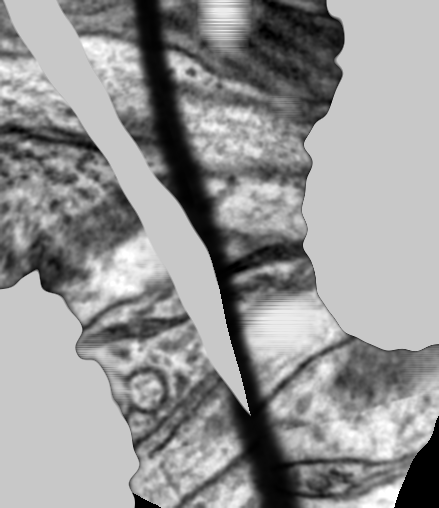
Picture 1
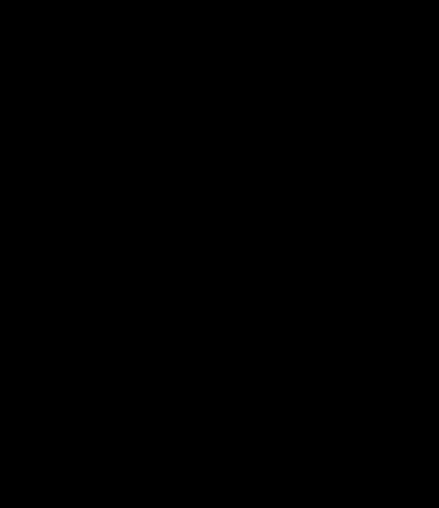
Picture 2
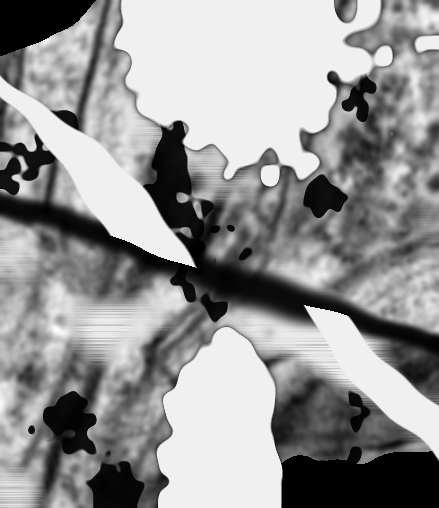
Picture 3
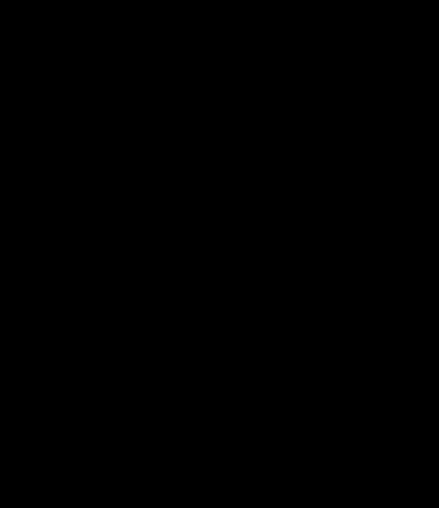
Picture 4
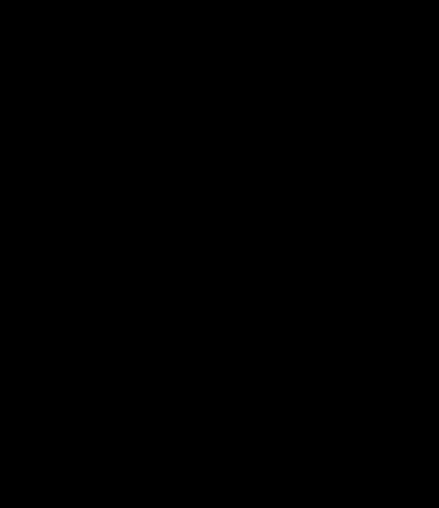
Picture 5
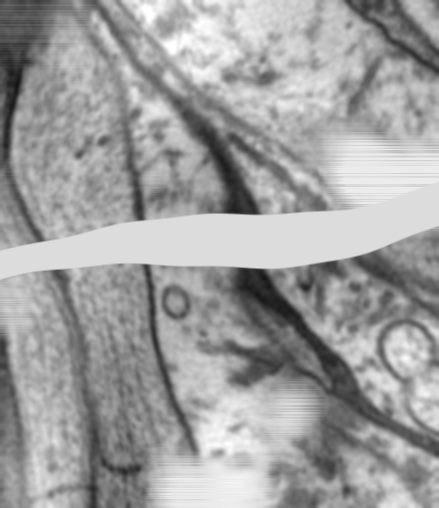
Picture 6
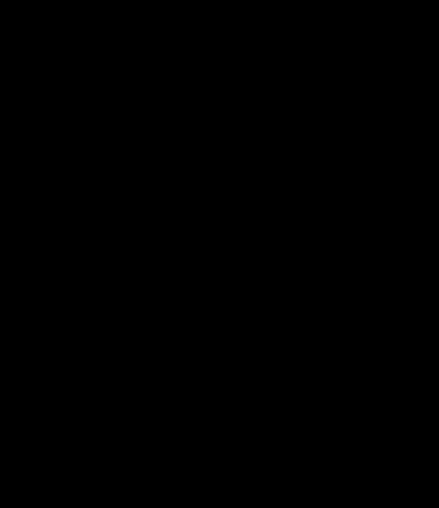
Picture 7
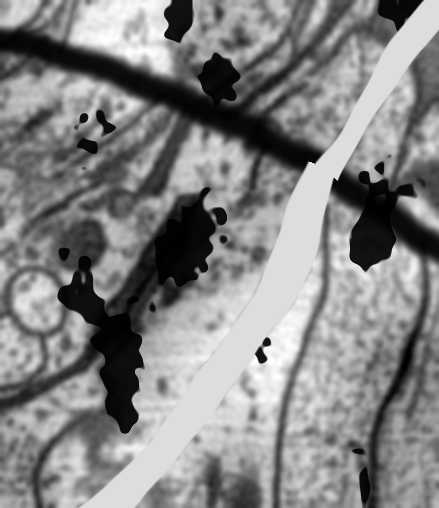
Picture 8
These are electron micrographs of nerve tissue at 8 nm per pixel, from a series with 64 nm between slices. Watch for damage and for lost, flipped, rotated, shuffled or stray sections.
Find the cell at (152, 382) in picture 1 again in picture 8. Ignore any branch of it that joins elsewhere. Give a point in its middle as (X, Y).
(37, 299)

